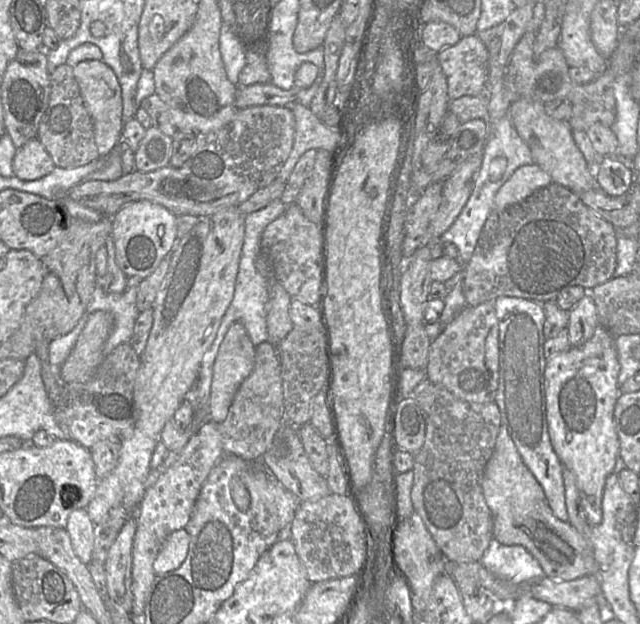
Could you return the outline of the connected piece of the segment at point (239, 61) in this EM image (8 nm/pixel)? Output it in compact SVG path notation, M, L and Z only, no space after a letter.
M222 24L220 29L219 49L227 78L233 84L238 84L239 74L246 63L246 54L226 24Z

